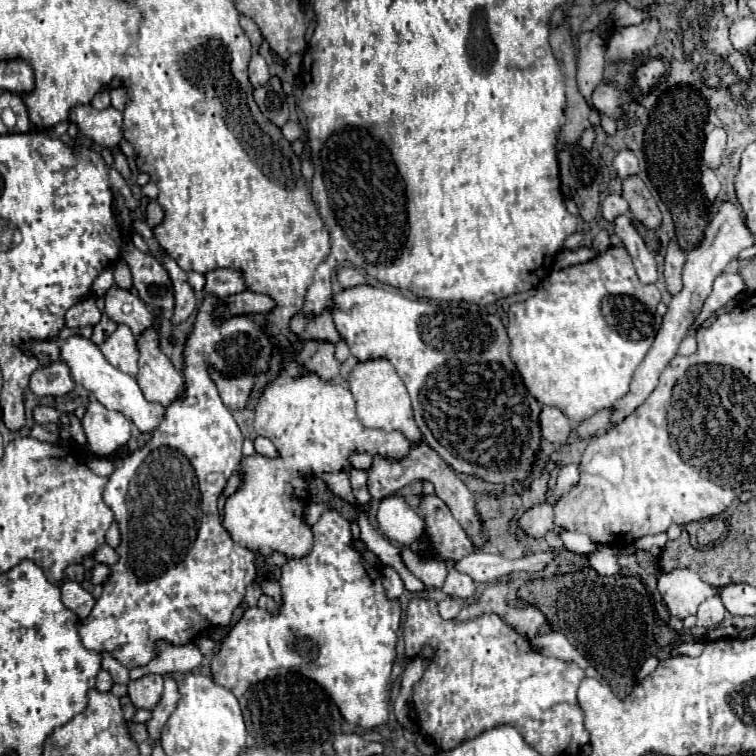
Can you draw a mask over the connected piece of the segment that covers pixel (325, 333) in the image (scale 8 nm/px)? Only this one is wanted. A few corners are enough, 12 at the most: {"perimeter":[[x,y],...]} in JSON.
{"perimeter":[[333,305],[321,315],[297,313],[291,331],[303,341],[323,339],[337,343],[341,337],[333,325]]}

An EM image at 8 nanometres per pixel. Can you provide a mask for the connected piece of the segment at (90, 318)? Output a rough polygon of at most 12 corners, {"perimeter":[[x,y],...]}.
{"perimeter":[[83,297],[65,315],[69,329],[97,325],[101,313],[93,297]]}

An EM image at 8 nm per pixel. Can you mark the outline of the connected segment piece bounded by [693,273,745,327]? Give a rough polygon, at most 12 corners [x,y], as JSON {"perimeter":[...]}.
{"perimeter":[[721,273],[693,327],[745,291],[739,273]]}

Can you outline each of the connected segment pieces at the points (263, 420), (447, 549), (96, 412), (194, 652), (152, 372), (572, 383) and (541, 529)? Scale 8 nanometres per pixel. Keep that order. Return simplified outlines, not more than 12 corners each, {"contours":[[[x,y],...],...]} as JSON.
{"contours":[[[283,363],[255,405],[277,457],[243,457],[223,527],[253,551],[311,553],[309,481],[351,453],[401,459],[343,385]],[[421,497],[429,549],[457,561],[475,551],[439,497]],[[89,401],[81,423],[97,457],[131,437],[131,421]],[[159,641],[159,653],[131,677],[197,669],[203,655],[195,643],[171,647]],[[157,325],[137,339],[137,383],[163,407],[185,393],[181,371],[161,353]],[[625,247],[553,271],[507,313],[511,359],[573,423],[655,339]],[[537,503],[519,519],[519,529],[533,539],[549,531],[563,533],[555,523],[553,505]]]}

